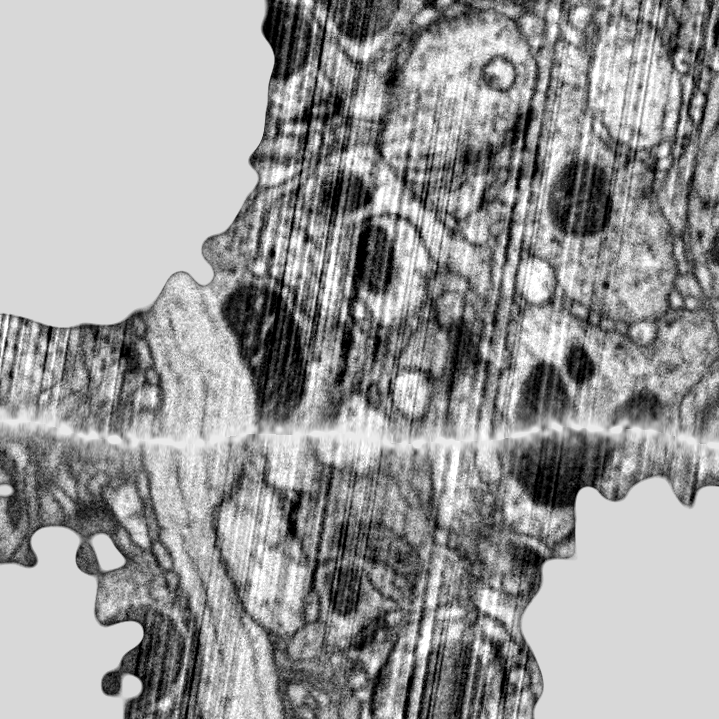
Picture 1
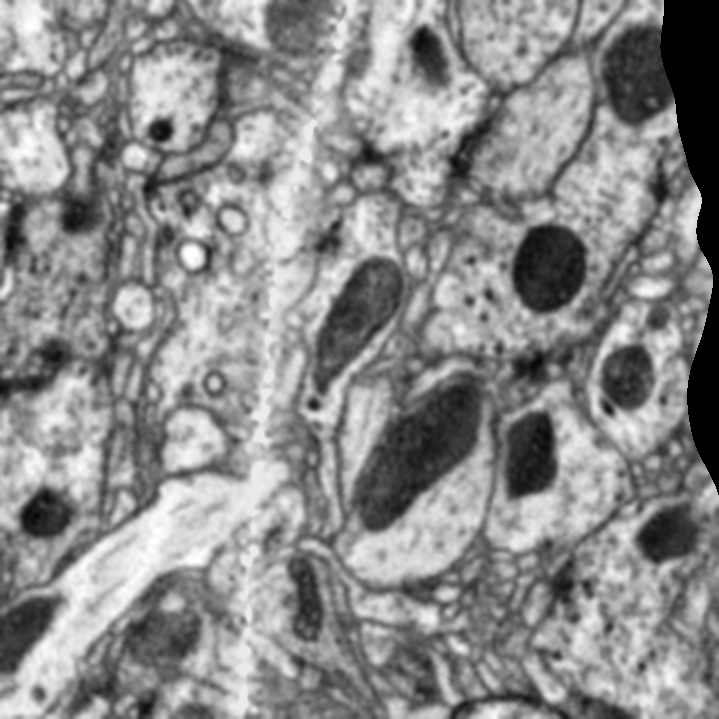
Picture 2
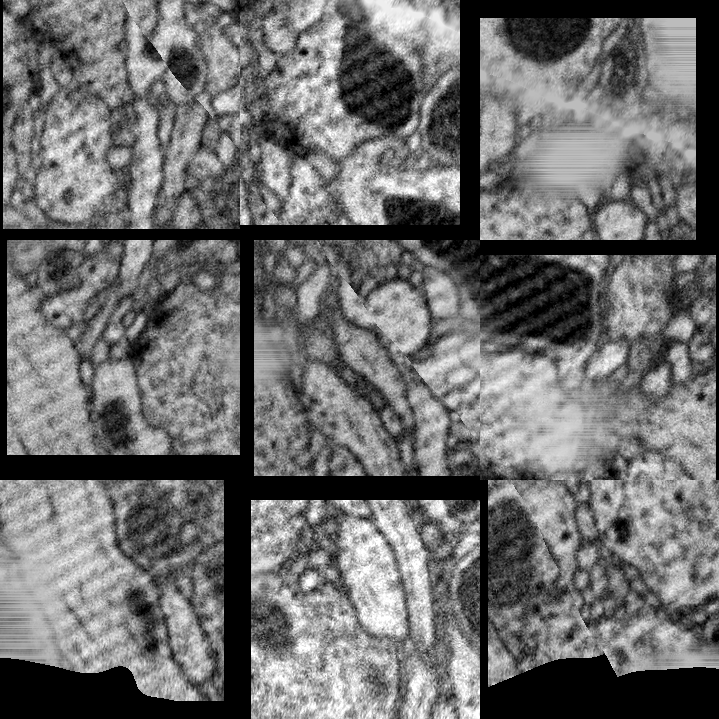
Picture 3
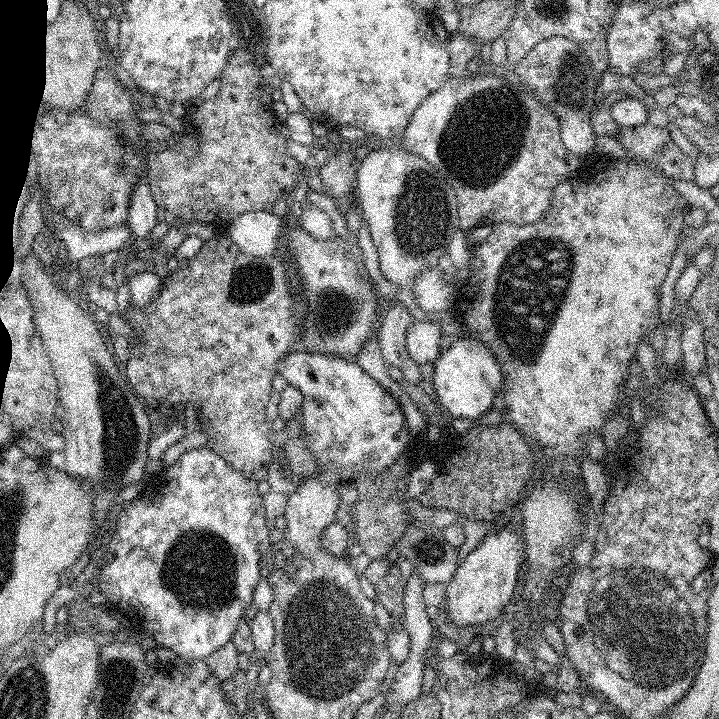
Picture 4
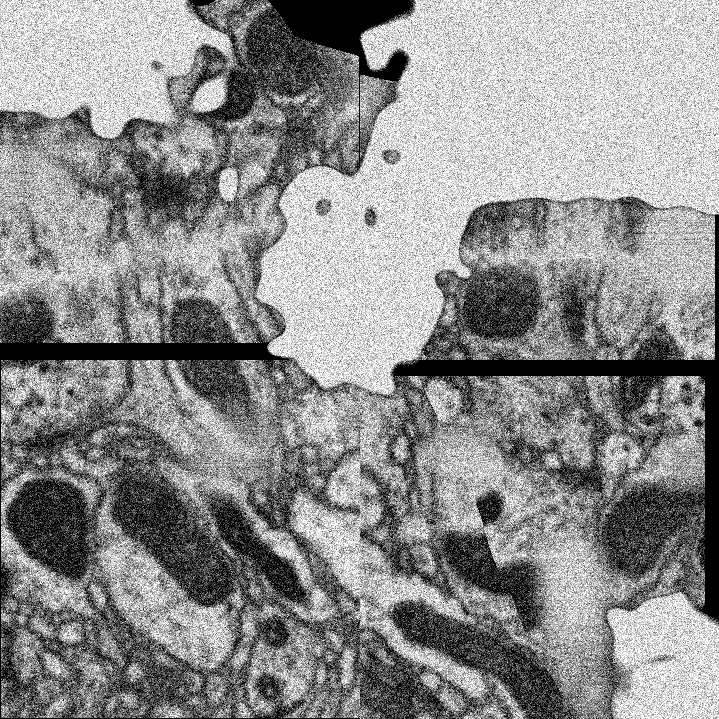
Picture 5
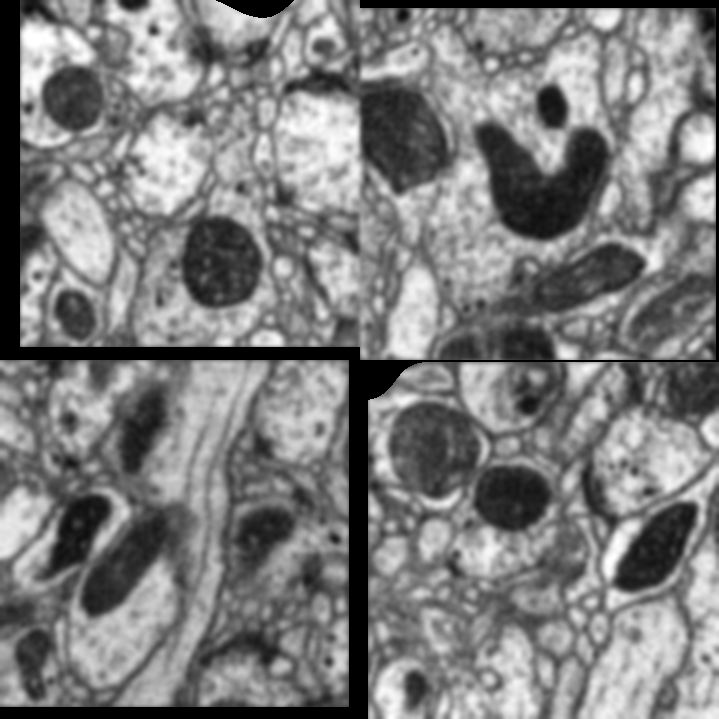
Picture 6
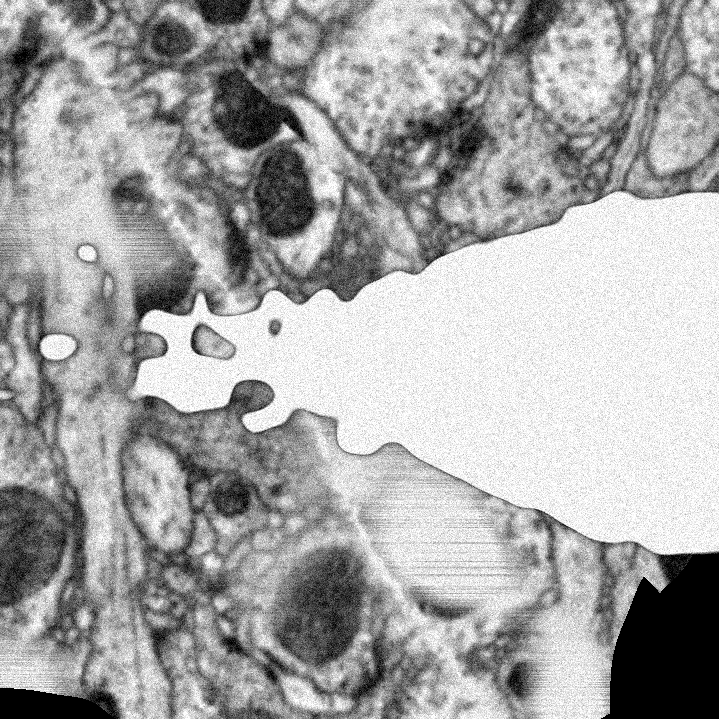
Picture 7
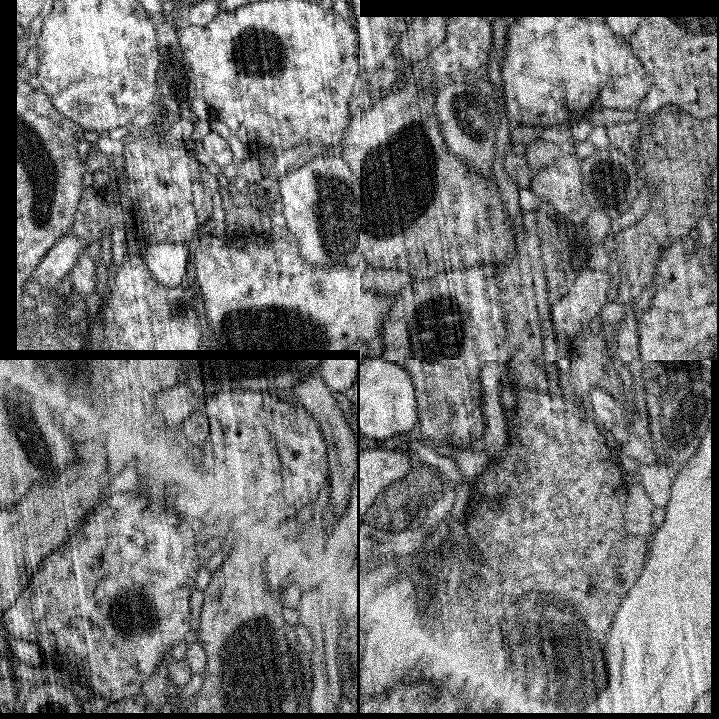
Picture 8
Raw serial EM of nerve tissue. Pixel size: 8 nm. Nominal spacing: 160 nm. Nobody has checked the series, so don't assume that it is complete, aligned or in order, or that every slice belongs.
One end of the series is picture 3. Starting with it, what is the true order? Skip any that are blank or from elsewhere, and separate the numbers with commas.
3, 8, 4, 7, 1, 6, 5, 2

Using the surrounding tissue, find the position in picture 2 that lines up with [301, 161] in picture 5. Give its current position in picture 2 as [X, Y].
[288, 135]

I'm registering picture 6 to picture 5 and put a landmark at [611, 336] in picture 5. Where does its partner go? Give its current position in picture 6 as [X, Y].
[114, 295]

